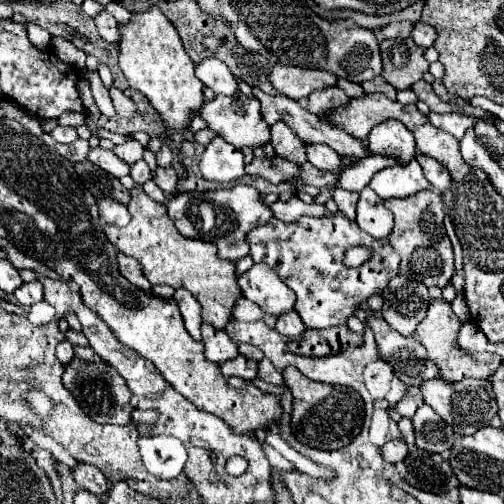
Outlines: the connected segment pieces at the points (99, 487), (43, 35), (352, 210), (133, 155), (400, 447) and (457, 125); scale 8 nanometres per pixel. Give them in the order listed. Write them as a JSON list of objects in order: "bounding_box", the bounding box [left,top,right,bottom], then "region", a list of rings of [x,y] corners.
[{"bounding_box":[72,462,108,496],"region":[[[78,462],[74,468],[72,468],[72,476],[76,480],[76,484],[96,496],[104,496],[108,492],[108,480],[106,476],[92,464],[84,464],[84,462]]]},{"bounding_box":[26,24,50,50],"region":[[[26,24],[26,30],[28,30],[28,40],[30,40],[38,50],[48,48],[48,44],[50,44],[50,34],[48,34],[46,30],[40,30],[36,24]]]},{"bounding_box":[334,188,358,222],"region":[[[336,188],[334,192],[334,202],[338,204],[338,210],[350,220],[354,222],[356,218],[356,202],[358,202],[358,194],[356,192],[348,192],[348,190],[342,190],[342,188]]]},{"bounding_box":[114,140,144,164],"region":[[[130,140],[130,142],[126,142],[126,144],[120,144],[120,146],[116,146],[114,148],[114,152],[126,162],[126,164],[134,164],[134,162],[138,162],[140,158],[142,158],[142,152],[144,152],[144,148],[140,146],[140,142],[134,142],[134,140]]]},{"bounding_box":[382,440,408,464],"region":[[[390,440],[382,446],[382,458],[390,464],[396,464],[396,462],[402,462],[406,458],[408,450],[406,450],[406,444],[402,440]]]},{"bounding_box":[428,112,474,140],"region":[[[430,112],[428,116],[430,116],[430,122],[436,128],[452,134],[456,140],[460,140],[466,134],[466,130],[470,126],[474,126],[474,118],[472,116],[462,116],[462,114],[434,114],[434,112]]]}]

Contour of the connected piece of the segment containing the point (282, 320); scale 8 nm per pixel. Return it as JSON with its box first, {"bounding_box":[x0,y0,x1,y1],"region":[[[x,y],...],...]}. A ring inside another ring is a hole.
{"bounding_box":[276,310,304,338],"region":[[[288,310],[288,314],[280,314],[276,322],[276,330],[286,338],[298,338],[304,332],[304,324],[300,322],[300,316],[294,310]]]}

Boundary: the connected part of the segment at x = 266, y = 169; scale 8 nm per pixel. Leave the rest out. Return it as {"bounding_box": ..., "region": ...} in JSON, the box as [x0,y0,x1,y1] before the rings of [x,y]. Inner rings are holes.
{"bounding_box":[246,156,298,184],"region":[[[274,156],[272,160],[270,158],[254,158],[252,164],[246,166],[246,174],[262,176],[264,180],[268,180],[272,184],[284,184],[298,174],[298,166],[280,156]]]}

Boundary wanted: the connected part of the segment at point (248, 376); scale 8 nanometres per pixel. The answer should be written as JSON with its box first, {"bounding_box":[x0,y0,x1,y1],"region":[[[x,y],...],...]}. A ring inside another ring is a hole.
{"bounding_box":[220,356,258,380],"region":[[[238,356],[234,360],[222,362],[220,368],[222,368],[222,374],[224,376],[238,376],[242,380],[254,380],[256,378],[258,362],[256,360],[250,360],[250,358],[244,358],[244,356]]]}

